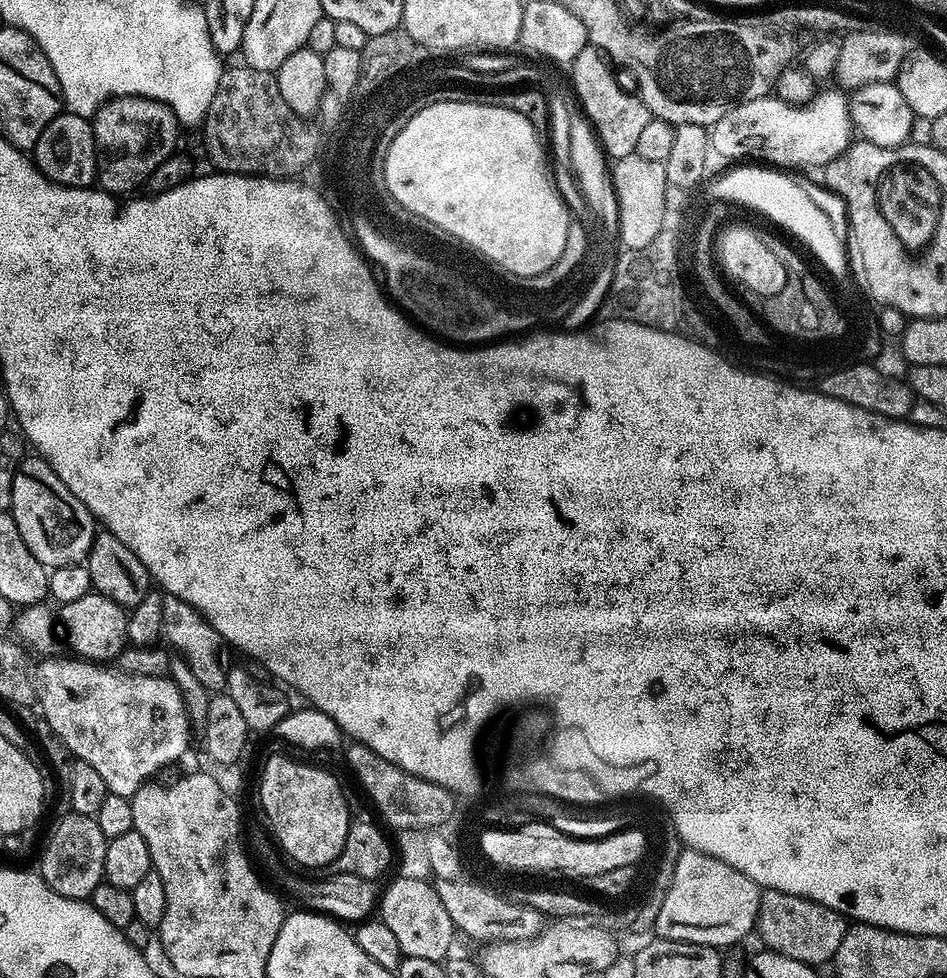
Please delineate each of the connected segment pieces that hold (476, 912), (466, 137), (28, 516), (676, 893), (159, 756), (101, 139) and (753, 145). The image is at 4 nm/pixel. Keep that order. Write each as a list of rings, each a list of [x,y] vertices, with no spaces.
[[[468,878],[458,880],[436,880],[434,884],[438,898],[442,898],[442,906],[446,906],[446,914],[450,914],[450,922],[457,933],[469,936],[472,940],[484,940],[489,944],[522,944],[525,940],[533,940],[545,927],[545,917],[533,908],[515,904],[506,897],[498,897],[484,893],[483,889],[475,888]]]
[[[438,102],[437,104],[426,106],[425,109],[420,110],[406,124],[403,126],[398,138],[394,138],[394,142],[390,144],[389,152],[385,156],[385,182],[389,188],[390,194],[397,199],[407,210],[413,211],[414,214],[421,215],[422,218],[428,219],[435,225],[445,224],[445,227],[453,230],[453,232],[460,232],[466,238],[471,238],[472,243],[476,246],[482,246],[489,255],[497,255],[498,258],[504,259],[504,264],[508,264],[508,269],[513,271],[518,276],[533,276],[534,274],[542,274],[542,270],[550,270],[550,266],[554,266],[554,262],[558,262],[558,254],[562,254],[562,246],[566,246],[566,230],[570,223],[570,211],[567,204],[565,204],[563,197],[560,196],[559,190],[556,188],[553,177],[550,175],[550,168],[548,172],[548,164],[544,161],[544,148],[540,145],[541,133],[537,131],[534,126],[522,114],[515,112],[512,109],[506,109],[502,106],[496,105],[476,105],[474,102]]]
[[[35,454],[21,459],[18,465],[10,511],[22,534],[22,542],[30,546],[30,554],[34,554],[45,568],[51,570],[87,561],[98,531],[97,521],[88,507],[66,490],[66,482],[62,482],[50,465]]]
[[[687,850],[678,858],[677,865],[674,866],[673,880],[666,890],[664,901],[654,923],[655,935],[662,940],[709,944],[711,948],[717,950],[739,945],[739,940],[748,931],[751,933],[755,929],[761,891],[759,884],[754,883],[746,874],[734,870],[734,866],[726,866],[726,862],[710,854]]]
[[[52,658],[41,659],[44,661],[34,668],[35,703],[44,715],[41,716],[43,723],[54,730],[75,759],[90,762],[90,766],[102,774],[102,782],[106,782],[109,792],[131,798],[141,784],[155,777],[165,766],[173,765],[172,762],[187,750],[190,723],[183,706],[183,694],[168,676],[135,676],[79,658],[48,659]]]
[[[114,96],[107,100],[104,105],[96,112],[95,116],[91,117],[92,133],[94,134],[94,142],[96,143],[96,178],[99,187],[103,191],[113,194],[121,194],[120,192],[128,192],[124,194],[132,194],[136,187],[147,185],[150,174],[154,174],[154,170],[158,170],[158,166],[162,166],[162,162],[166,162],[166,158],[173,155],[177,151],[176,148],[176,128],[178,129],[178,121],[172,109],[167,108],[161,100],[151,100],[145,96]]]
[[[817,91],[809,105],[793,106],[777,100],[772,94],[754,102],[735,104],[729,112],[722,114],[722,118],[718,118],[716,124],[711,125],[710,146],[718,146],[715,155],[734,160],[730,162],[749,160],[768,166],[783,166],[788,170],[792,170],[795,164],[828,164],[848,148],[854,136],[845,93],[833,91]]]

